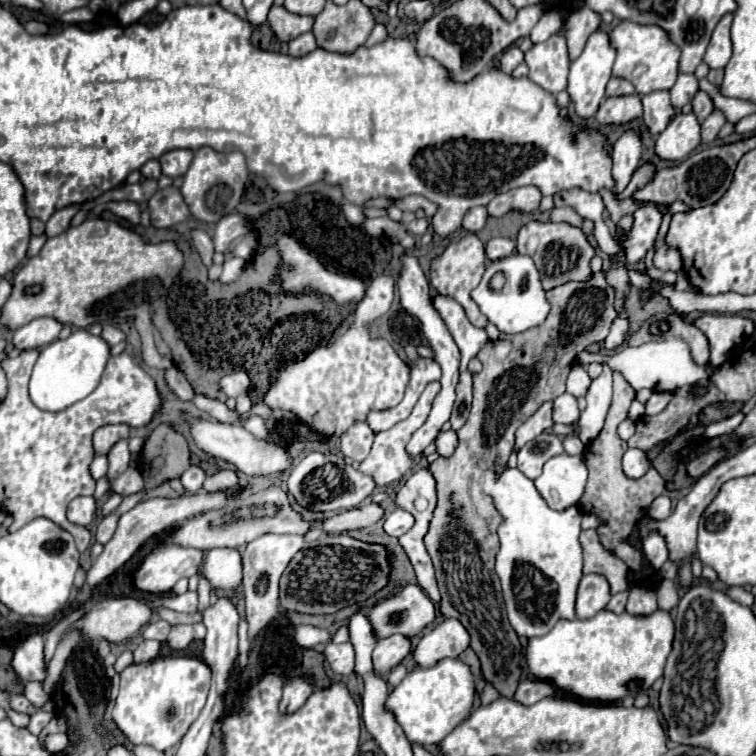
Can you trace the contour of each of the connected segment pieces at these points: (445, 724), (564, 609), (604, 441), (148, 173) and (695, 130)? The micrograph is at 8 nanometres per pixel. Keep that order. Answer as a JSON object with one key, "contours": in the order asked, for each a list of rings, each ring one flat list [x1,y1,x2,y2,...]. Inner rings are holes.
{"contours":[[[440,659,432,667,414,667,402,683,390,691,384,707,394,715,410,743,436,745,470,715,474,693,476,687,470,667,460,659]],[[504,465,500,473,496,467,490,467,484,473,482,489,494,499,502,517,498,527,500,551,496,555,496,573,514,631,520,637,536,637,546,635,560,619,576,619,574,599,582,579,582,547,578,541,582,513,578,507,564,511,550,509,534,483,510,465]],[[616,371,614,373,614,397,612,397,612,405,608,409,606,421,604,421,604,427,598,433,598,437,592,443,588,443,588,447,584,449,586,467,588,467,588,483,586,483,586,491,582,495,578,507,584,513,594,513,604,521,598,527,598,535,600,535,602,545,608,551,616,553,628,567,634,567,634,571,638,571,640,563,642,563,642,553,636,551,632,545,628,545,628,535,634,531,638,519,642,515,646,515,648,505,660,493,664,493,666,485,664,485,664,479,660,475,658,475,658,481,632,481,624,475,624,471,620,467,622,455,626,451,626,441,622,441,618,437,616,427,620,425,620,421,624,421,628,417,628,409,630,409,630,403,634,399,634,395,636,395,636,391,622,377,622,373],[660,485,662,485,662,489,660,489]],[[156,159,152,161,146,161,142,167,140,167,140,173,148,179,158,179,162,173,160,173,160,163]],[[694,113,676,115,666,131,662,131,654,143,654,153,662,161,682,163,700,147,700,123]]]}

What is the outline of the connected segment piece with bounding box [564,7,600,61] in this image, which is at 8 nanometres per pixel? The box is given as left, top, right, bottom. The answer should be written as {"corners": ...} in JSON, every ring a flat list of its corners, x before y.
{"corners":[[584,7,580,13,570,13,566,23,564,23,564,31,566,31,566,39,568,39,568,57,570,61,578,59,578,55,582,53,586,39,600,27,600,15,594,13,590,7]]}

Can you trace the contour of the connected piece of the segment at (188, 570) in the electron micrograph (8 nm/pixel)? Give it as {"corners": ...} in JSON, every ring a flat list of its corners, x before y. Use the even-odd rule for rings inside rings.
{"corners":[[176,543,154,549,134,575,134,583,142,591,166,593,172,591,178,579,200,573,204,551,182,547]]}

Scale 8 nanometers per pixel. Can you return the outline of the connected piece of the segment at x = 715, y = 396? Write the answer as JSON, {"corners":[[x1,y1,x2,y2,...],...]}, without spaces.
{"corners":[[702,379,694,385,686,385,686,387,680,387,678,391,674,391,674,399,668,403,668,407,654,415,654,417,640,417,636,421,636,433,628,439,628,447,636,447,636,449,642,449,642,451,650,451,652,447,656,447,658,443,678,435,688,423,690,423,690,417,692,415,698,415,704,407,708,405,714,405,714,403,722,403,724,401,724,395,718,391,718,387,710,381,710,379]]}

